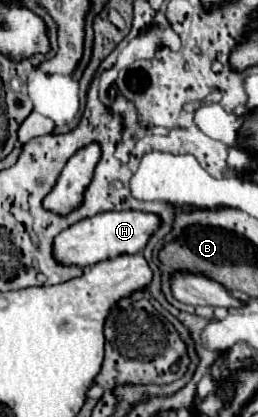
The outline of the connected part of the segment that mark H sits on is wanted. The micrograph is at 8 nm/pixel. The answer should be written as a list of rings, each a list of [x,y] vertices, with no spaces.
[[[108,211],[90,219],[82,219],[54,237],[52,257],[60,265],[76,265],[80,269],[92,267],[100,261],[120,257],[124,253],[134,255],[146,247],[148,237],[158,229],[158,217],[142,211]]]

